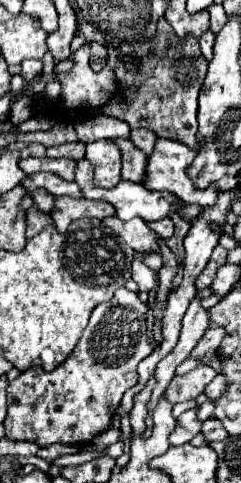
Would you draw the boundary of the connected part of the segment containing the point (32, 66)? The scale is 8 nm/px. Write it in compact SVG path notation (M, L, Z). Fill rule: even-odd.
M38 59L22 61L22 77L24 77L24 81L36 79L40 73L42 73L42 61L38 61Z

